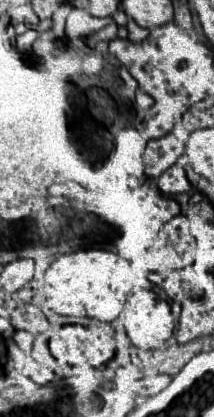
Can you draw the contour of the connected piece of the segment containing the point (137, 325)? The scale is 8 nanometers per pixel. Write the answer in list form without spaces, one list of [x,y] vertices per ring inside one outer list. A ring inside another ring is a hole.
[[[152,290],[132,294],[120,318],[128,338],[140,350],[154,350],[174,334],[172,308]]]

